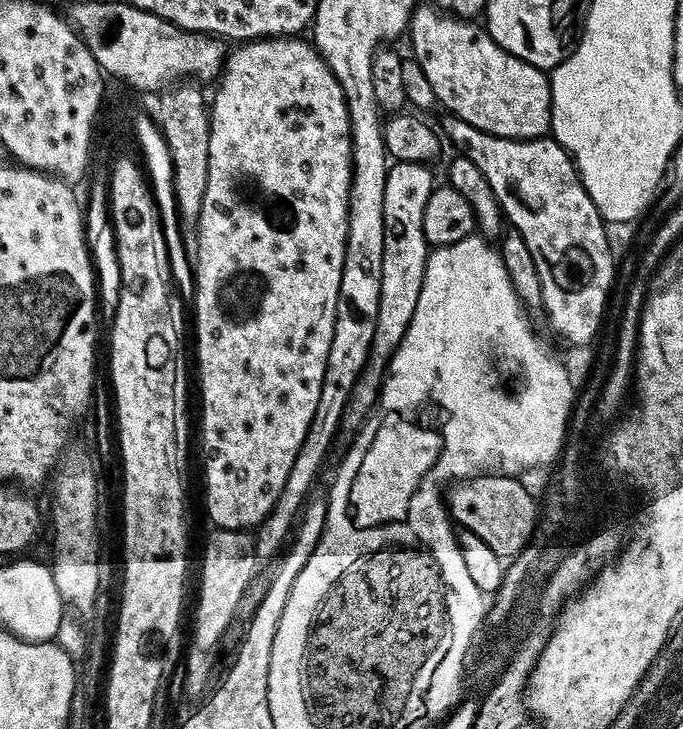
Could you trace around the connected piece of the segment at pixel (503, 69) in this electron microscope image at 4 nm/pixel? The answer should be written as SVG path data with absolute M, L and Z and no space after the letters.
M435 6L417 7L412 14L410 37L412 52L424 71L424 80L428 88L445 104L451 115L459 120L470 122L483 132L495 136L505 136L511 140L538 140L549 135L552 122L552 81L549 73L534 67L530 62L514 58L488 32L487 27L480 28L468 18L451 15Z

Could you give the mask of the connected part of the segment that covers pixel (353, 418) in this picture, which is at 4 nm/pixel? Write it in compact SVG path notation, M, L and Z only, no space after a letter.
M396 162L388 170L385 198L382 203L385 238L383 239L381 296L378 298L377 325L374 327L372 348L369 351L367 364L361 371L351 398L348 399L348 411L345 412L342 421L345 429L359 429L368 413L372 411L372 407L376 404L376 399L380 396L380 385L384 383L388 360L392 357L393 350L402 342L402 338L410 326L410 318L414 318L414 309L418 306L418 294L422 294L422 282L424 281L430 255L430 245L424 233L426 202L430 202L430 194L434 187L430 169L431 167L428 164L401 164Z

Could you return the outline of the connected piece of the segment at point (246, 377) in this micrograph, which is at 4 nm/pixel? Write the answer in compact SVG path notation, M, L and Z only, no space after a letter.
M257 38L251 42L241 43L227 53L224 71L215 85L216 97L211 97L210 104L210 170L206 174L206 194L202 194L202 210L196 219L196 360L200 363L200 396L204 399L204 417L200 420L200 448L204 451L204 504L208 507L208 516L216 523L217 529L234 528L237 530L255 529L274 510L282 488L286 486L286 478L290 475L290 466L294 466L294 458L298 454L298 446L302 446L302 438L306 438L306 430L310 430L310 418L314 418L314 409L318 407L318 394L322 394L322 378L326 374L326 360L330 352L331 339L334 338L335 311L338 310L339 287L342 284L343 259L347 246L348 199L351 197L352 182L352 146L351 122L348 117L347 102L343 96L342 86L338 78L328 69L319 52L304 38Z

